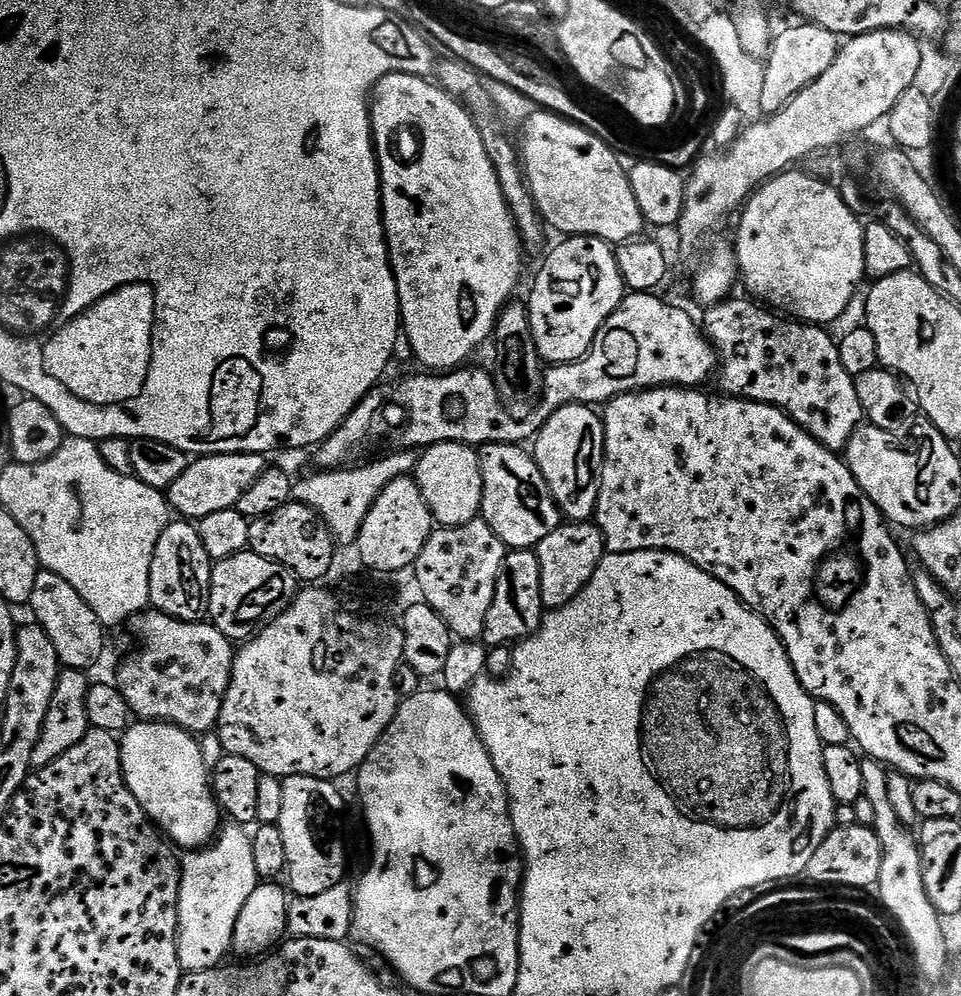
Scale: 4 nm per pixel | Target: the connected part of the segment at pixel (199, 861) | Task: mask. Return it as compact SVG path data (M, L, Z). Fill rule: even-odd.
M240 826L221 827L210 846L189 851L183 857L180 873L180 933L176 939L180 967L184 972L210 970L232 952L234 928L242 908L262 882L258 866L254 866L251 835Z

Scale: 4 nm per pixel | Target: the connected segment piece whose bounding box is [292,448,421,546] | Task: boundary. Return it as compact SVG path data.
M417 449L396 451L400 452L392 452L381 460L372 460L361 468L345 466L339 470L320 470L315 473L317 476L297 479L292 485L292 500L314 509L341 545L355 545L356 535L362 530L362 522L366 522L366 514L370 514L370 506L374 506L378 494L382 494L390 482L403 476L412 476L420 465L421 453Z

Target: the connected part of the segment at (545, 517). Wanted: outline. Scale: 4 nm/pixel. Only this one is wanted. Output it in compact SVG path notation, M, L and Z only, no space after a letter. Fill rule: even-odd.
M486 444L479 449L480 469L482 470L482 502L480 516L498 534L505 549L535 549L536 545L546 538L562 523L560 507L556 505L554 494L550 494L550 486L546 486L546 478L542 478L542 470L538 470L536 458L527 447L519 444Z

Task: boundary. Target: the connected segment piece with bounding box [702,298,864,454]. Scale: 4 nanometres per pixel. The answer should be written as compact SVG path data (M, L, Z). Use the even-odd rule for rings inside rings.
M727 298L719 304L709 307L702 316L702 328L709 340L712 342L713 348L718 353L718 380L720 376L721 393L727 394L732 398L743 398L753 400L759 404L772 404L775 408L780 408L785 412L792 421L795 422L802 430L806 430L823 448L829 448L831 452L837 454L843 453L851 442L856 429L861 427L864 420L864 411L858 402L858 390L856 389L856 381L853 376L846 370L846 366L842 366L842 358L840 357L840 345L835 339L831 340L827 336L823 327L815 324L806 324L797 322L792 318L785 318L783 315L777 314L775 311L769 310L767 307L761 306L755 299L743 298L744 300L734 300L735 298Z

